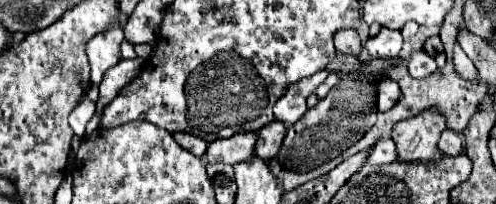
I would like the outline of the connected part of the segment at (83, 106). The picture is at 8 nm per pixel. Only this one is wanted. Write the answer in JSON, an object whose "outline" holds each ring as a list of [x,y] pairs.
{"outline":[[[83,97],[83,99],[77,103],[77,107],[71,111],[71,115],[69,115],[69,125],[71,125],[71,129],[75,131],[75,135],[83,137],[85,125],[87,125],[87,121],[93,117],[93,113],[95,113],[95,103],[93,103],[89,97]]]}

